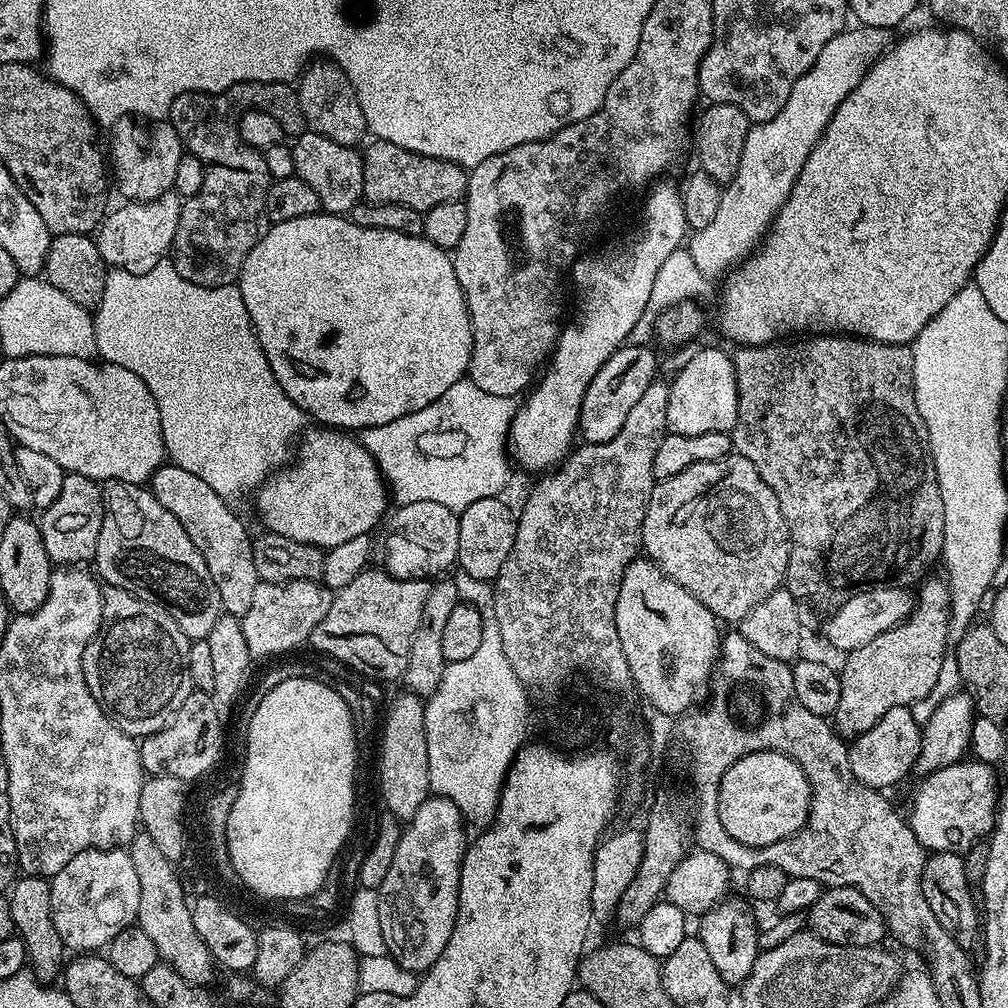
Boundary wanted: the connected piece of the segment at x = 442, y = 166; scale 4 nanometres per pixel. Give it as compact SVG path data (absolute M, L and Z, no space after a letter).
M373 139L368 149L363 149L364 195L370 204L401 204L410 210L426 213L442 202L464 200L468 195L469 169L449 160L414 154L394 142Z

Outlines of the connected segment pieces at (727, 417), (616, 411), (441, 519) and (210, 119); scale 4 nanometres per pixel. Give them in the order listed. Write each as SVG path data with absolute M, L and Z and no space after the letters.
M720 348L696 352L670 380L670 406L666 406L669 432L678 434L731 433L738 414L738 394L732 356Z
M632 342L617 350L602 366L602 370L594 374L586 390L580 411L579 435L584 436L583 439L590 444L610 442L610 438L622 430L630 409L638 403L638 398L642 398L646 386L650 386L657 376L656 356L650 349Z
M410 502L401 504L387 521L388 533L384 536L383 567L392 576L403 580L431 581L448 567L457 563L458 526L460 517L454 510L438 502Z
M246 82L230 86L224 92L187 92L174 98L172 108L168 111L167 119L180 136L183 147L204 163L202 190L181 203L178 230L170 253L178 274L198 286L217 288L236 284L250 250L270 227L268 215L264 212L270 183L264 154L261 149L246 146L240 137L240 118L249 110L270 114L270 118L274 118L274 122L278 122L284 133L292 138L308 128L306 114L302 114L299 91L291 83Z

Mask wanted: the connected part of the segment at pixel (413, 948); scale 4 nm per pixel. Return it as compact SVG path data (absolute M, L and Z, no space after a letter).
M429 795L428 800L418 808L418 814L414 814L414 818L403 825L398 850L394 850L394 862L390 865L386 878L382 878L382 886L378 889L378 913L379 925L382 926L388 947L387 955L396 960L398 966L411 972L427 972L438 954L446 950L446 942L450 942L458 914L458 890L466 847L464 831L466 825L458 806L454 806L454 802L450 802L445 796Z

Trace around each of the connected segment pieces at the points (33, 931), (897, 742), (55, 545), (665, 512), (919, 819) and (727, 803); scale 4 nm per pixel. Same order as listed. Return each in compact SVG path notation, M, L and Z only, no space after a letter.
M24 874L13 883L7 893L10 902L10 918L14 922L20 941L28 951L30 970L45 986L57 983L66 963L66 949L62 938L58 938L58 929L54 927L54 918L50 910L51 889L51 883L45 877Z
M911 707L886 710L870 730L855 737L848 744L848 757L850 758L850 770L854 770L854 778L866 786L877 790L889 790L904 775L910 773L916 767L916 760L920 756L920 738L922 724Z
M67 473L62 482L62 494L54 498L49 508L43 509L38 523L46 554L56 566L84 566L96 555L98 534L104 521L105 493L95 480L82 474Z
M733 454L726 458L718 458L714 462L698 462L694 466L686 466L686 470L682 470L682 474L674 474L674 478L656 481L652 485L650 502L642 526L642 538L644 539L642 548L647 559L654 561L667 576L674 578L674 582L678 582L678 586L682 586L687 592L694 594L694 598L698 598L698 602L702 602L702 606L706 606L712 611L716 615L716 619L721 622L727 622L727 620L738 622L742 618L746 618L746 614L750 614L750 610L754 610L754 606L758 606L758 602L762 602L764 598L770 598L770 594L774 594L774 590L781 588L788 575L788 550L790 547L788 524L782 518L778 498L774 498L774 490L770 490L770 486L766 486L766 482L762 482L758 470L754 470L754 462L750 462L745 456Z
M965 758L958 764L927 773L921 779L924 781L912 792L912 809L906 812L906 819L925 850L963 854L991 833L1001 790L1001 785L996 784L995 771L997 769L991 764L980 763L975 758Z
M776 751L744 755L730 766L719 784L718 814L722 826L735 841L751 848L765 848L795 836L808 820L812 791L800 766Z

